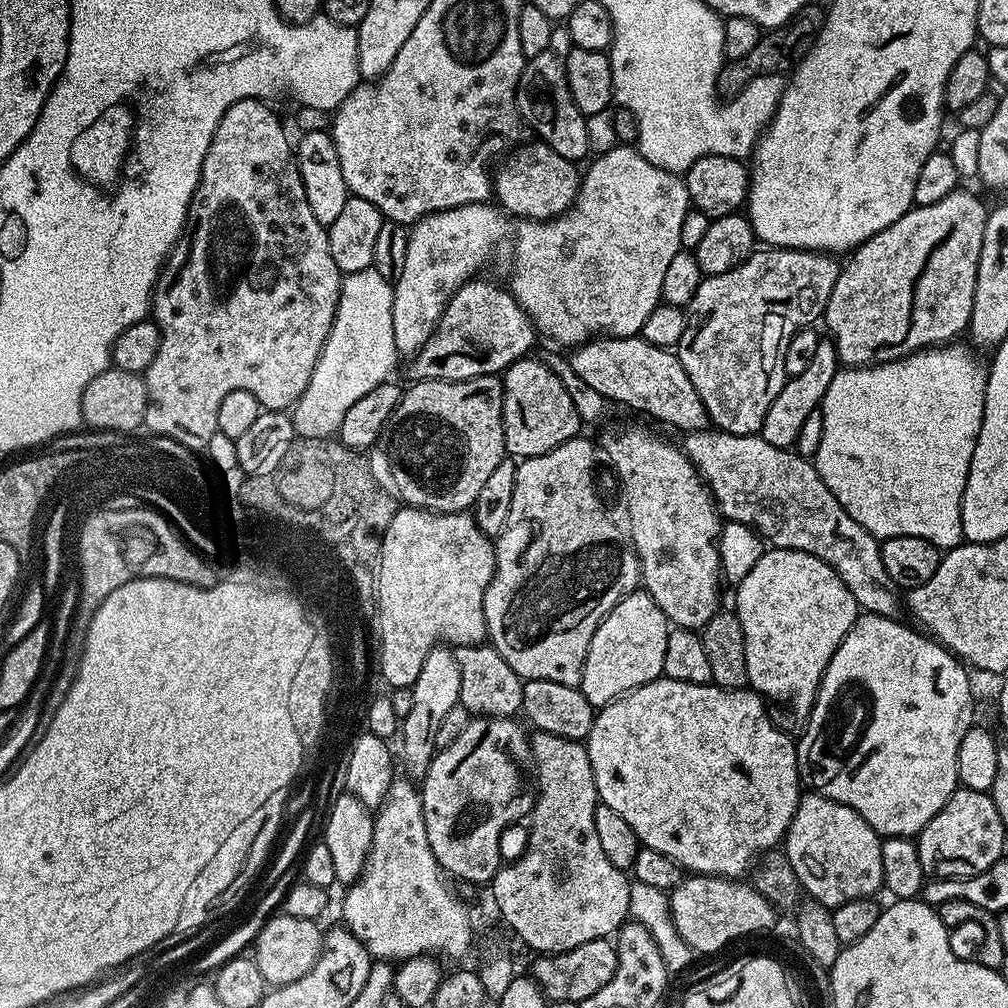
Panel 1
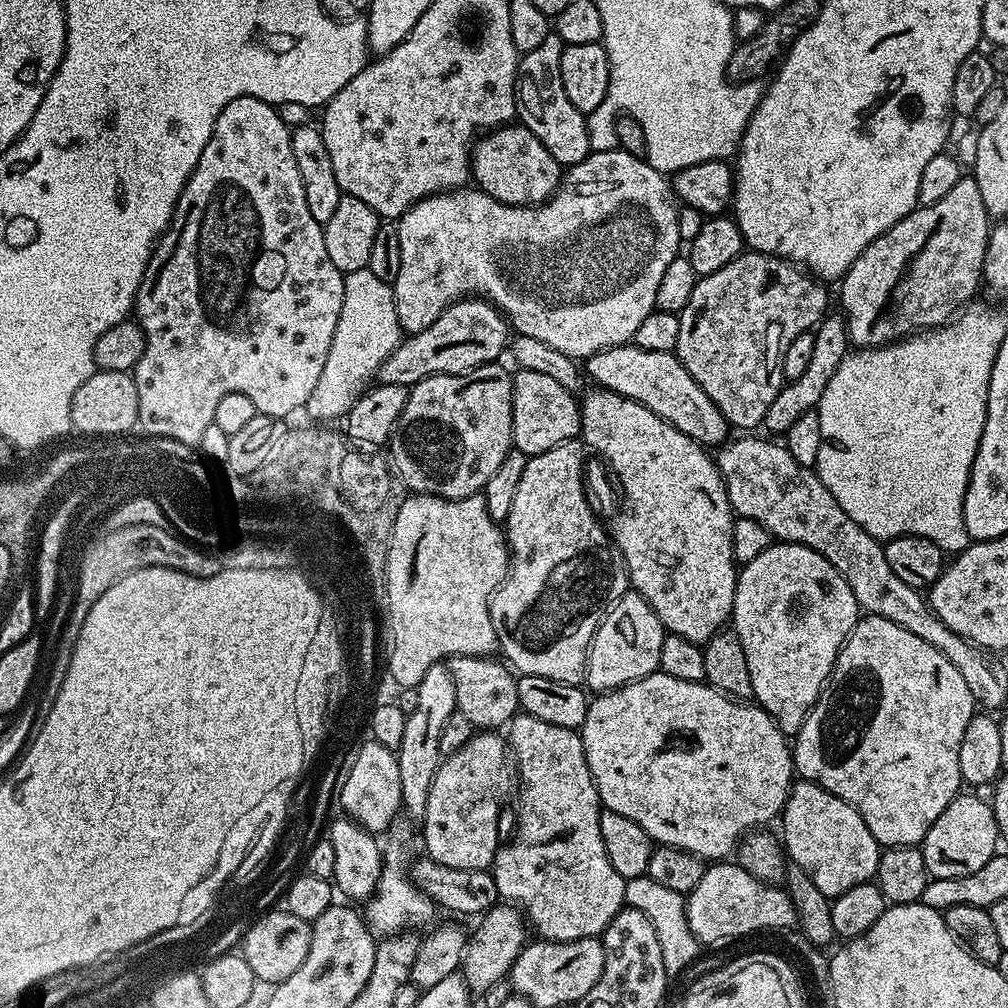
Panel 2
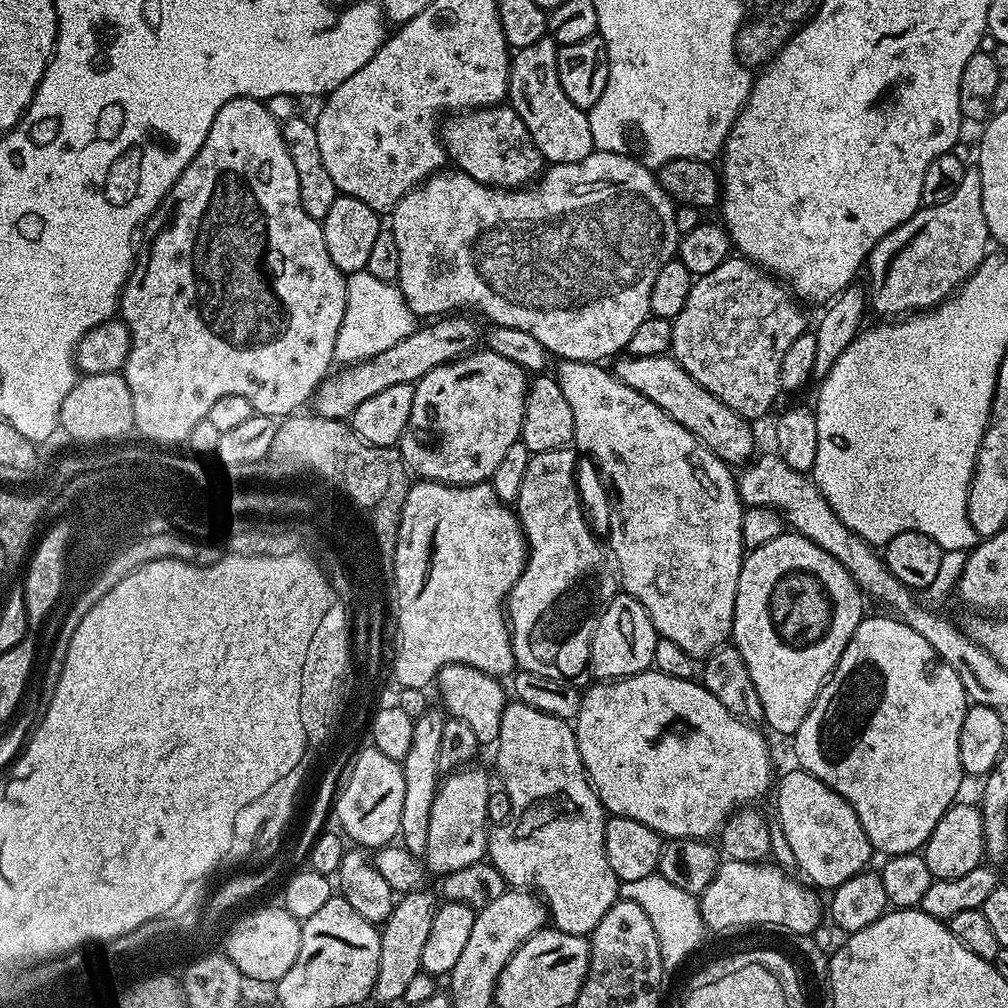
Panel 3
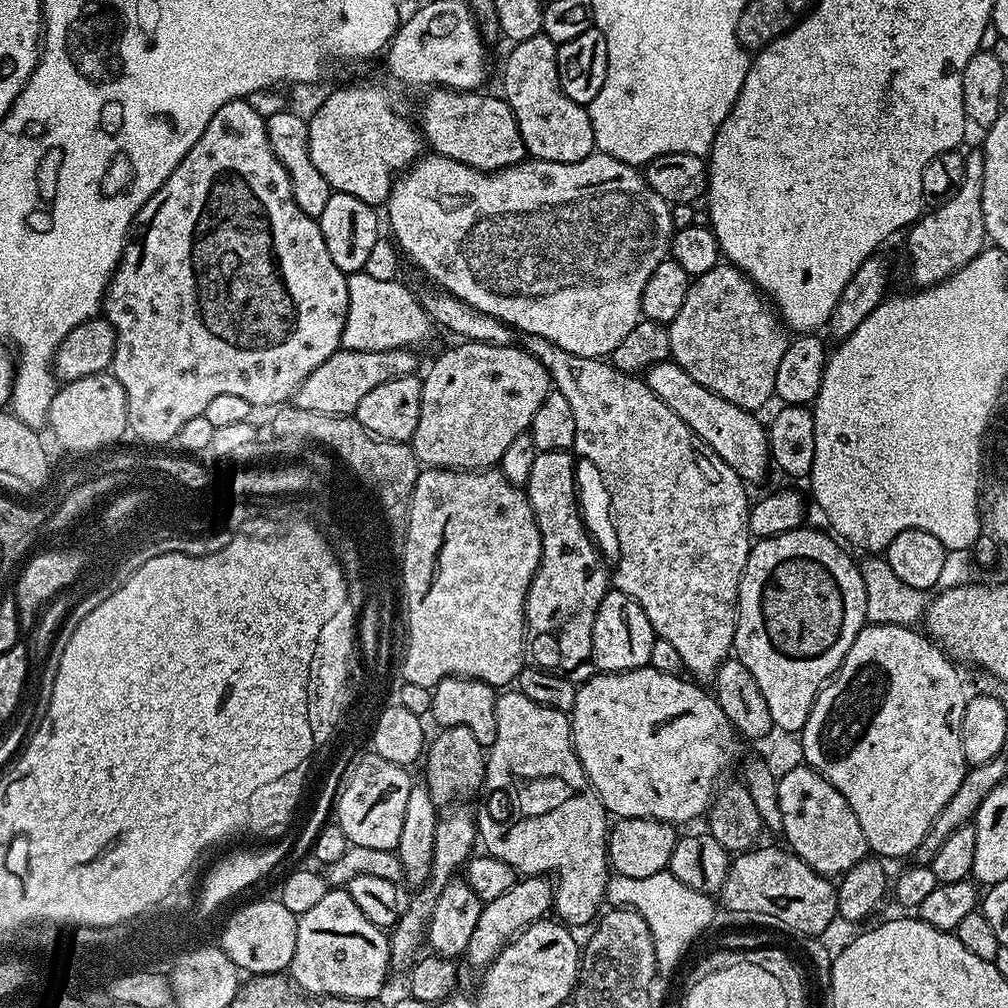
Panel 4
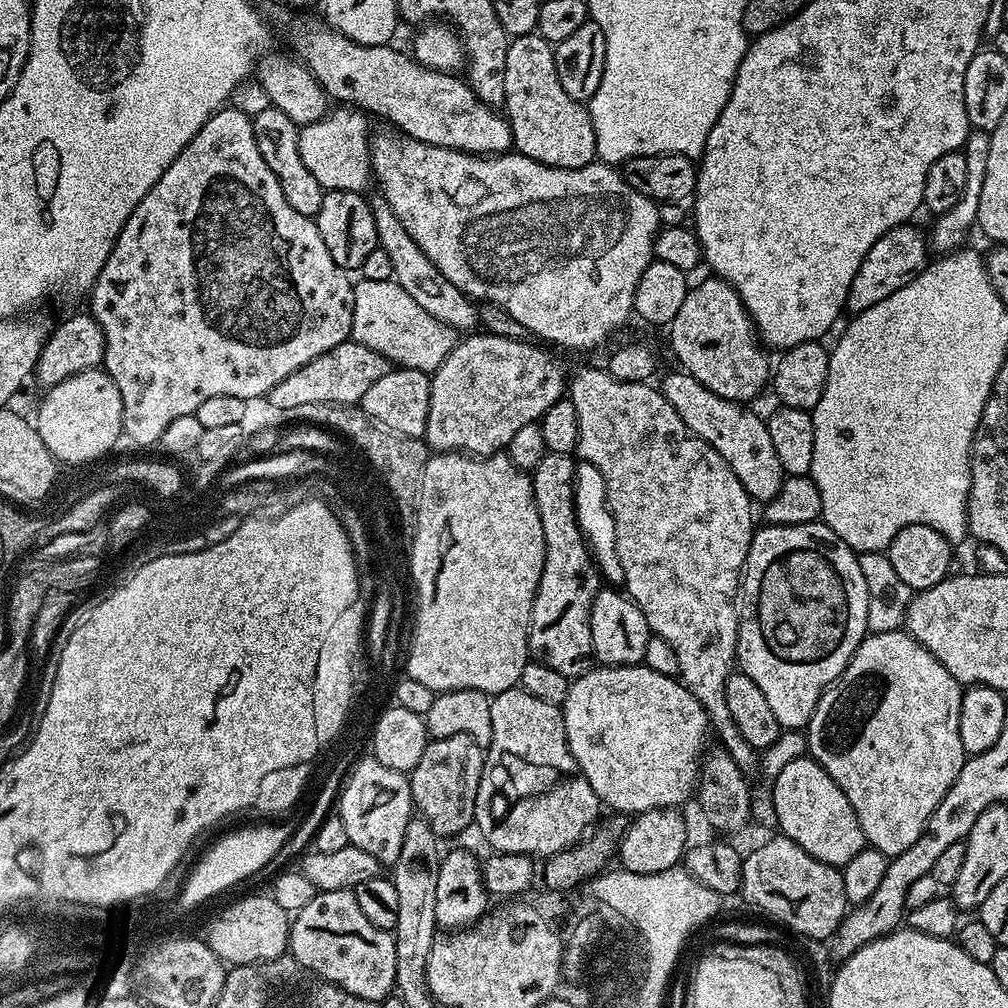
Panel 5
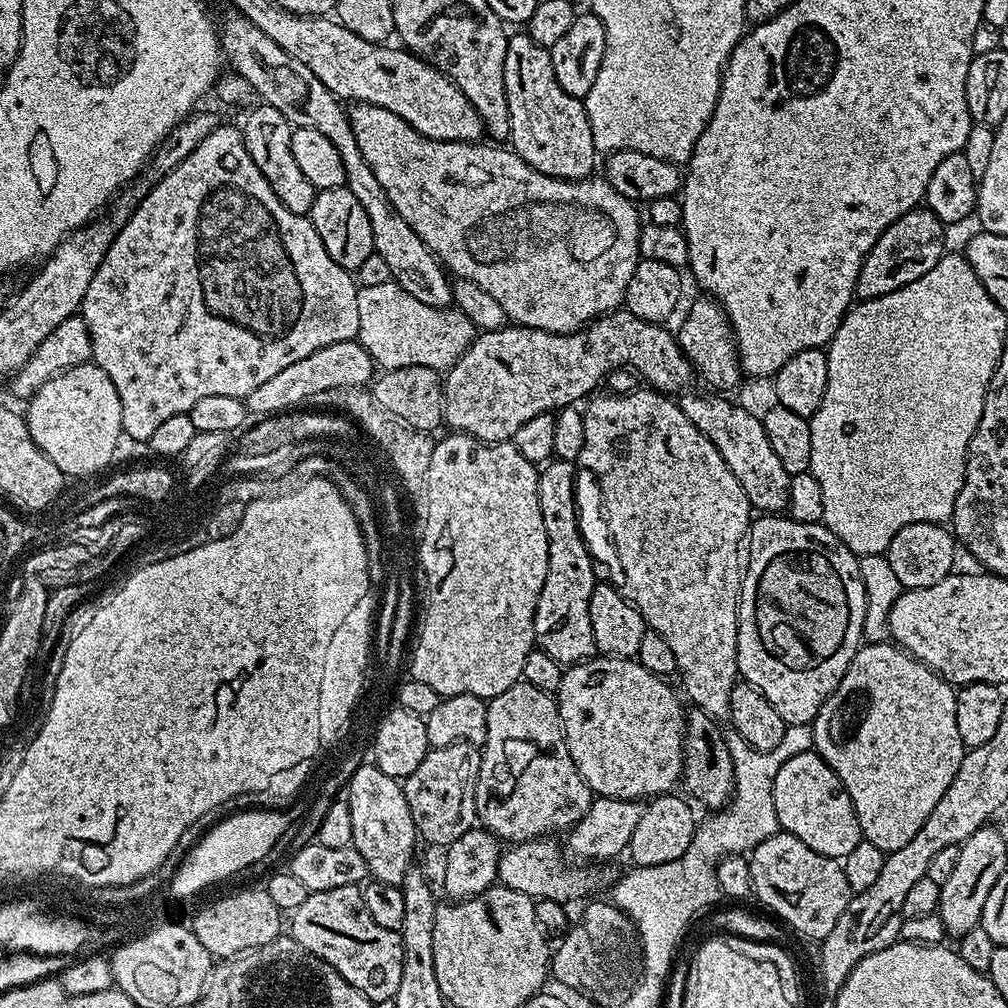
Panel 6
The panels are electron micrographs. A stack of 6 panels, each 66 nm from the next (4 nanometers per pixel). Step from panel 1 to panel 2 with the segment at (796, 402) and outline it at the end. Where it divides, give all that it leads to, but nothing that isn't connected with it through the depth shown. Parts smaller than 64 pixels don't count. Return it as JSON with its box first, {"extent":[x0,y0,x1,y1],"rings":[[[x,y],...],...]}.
{"extent":[763,315,850,434],"rings":[[[825,315],[812,332],[814,351],[806,371],[802,373],[802,378],[787,381],[774,398],[774,402],[768,404],[768,413],[763,422],[765,429],[786,434],[790,426],[794,426],[794,422],[802,418],[802,414],[813,411],[819,405],[822,394],[826,394],[826,385],[830,383],[830,378],[834,378],[834,370],[838,370],[838,366],[842,366],[842,362],[848,357],[850,351],[848,321],[843,315],[832,315]]]}

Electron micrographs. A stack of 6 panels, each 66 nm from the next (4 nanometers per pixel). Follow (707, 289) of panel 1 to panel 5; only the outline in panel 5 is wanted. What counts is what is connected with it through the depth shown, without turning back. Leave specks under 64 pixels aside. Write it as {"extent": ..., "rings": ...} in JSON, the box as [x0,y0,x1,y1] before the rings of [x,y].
{"extent":[670,278,769,402],"rings":[[[719,278],[711,279],[689,287],[686,302],[682,302],[682,310],[670,325],[672,352],[680,363],[677,365],[698,378],[702,386],[714,390],[714,394],[727,400],[752,402],[748,400],[769,383],[769,353],[762,347],[756,326],[735,288]]]}

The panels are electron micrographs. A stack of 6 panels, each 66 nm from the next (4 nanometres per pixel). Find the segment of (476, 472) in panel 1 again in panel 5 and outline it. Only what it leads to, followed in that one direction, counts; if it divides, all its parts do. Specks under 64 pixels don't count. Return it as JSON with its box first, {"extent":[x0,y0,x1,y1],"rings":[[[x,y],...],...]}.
{"extent":[422,335,566,458],"rings":[[[465,335],[457,343],[456,349],[442,362],[442,366],[431,373],[430,414],[426,418],[426,430],[422,439],[433,453],[462,452],[477,458],[503,453],[510,438],[514,438],[522,426],[537,423],[546,414],[546,410],[554,406],[554,402],[565,399],[566,372],[564,376],[563,366],[547,352],[547,347],[531,339],[476,335]]]}

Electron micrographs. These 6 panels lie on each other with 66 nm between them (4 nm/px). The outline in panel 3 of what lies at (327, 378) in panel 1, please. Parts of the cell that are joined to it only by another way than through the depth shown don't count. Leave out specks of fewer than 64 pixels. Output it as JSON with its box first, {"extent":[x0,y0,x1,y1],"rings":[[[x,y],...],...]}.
{"extent":[334,270,418,365],"rings":[[[366,270],[351,273],[347,282],[346,314],[334,346],[334,357],[341,365],[354,364],[374,354],[382,354],[382,350],[394,346],[394,342],[402,342],[402,338],[416,331],[418,318],[395,283],[374,278],[374,274]]]}

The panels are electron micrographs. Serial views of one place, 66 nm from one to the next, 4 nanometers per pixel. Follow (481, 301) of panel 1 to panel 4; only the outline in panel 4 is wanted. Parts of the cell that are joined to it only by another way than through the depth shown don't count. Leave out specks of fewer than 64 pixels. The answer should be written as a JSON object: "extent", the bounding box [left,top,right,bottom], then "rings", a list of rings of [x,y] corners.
{"extent":[294,347,417,416],"rings":[[[339,347],[318,370],[311,372],[300,383],[294,397],[295,407],[302,410],[314,410],[318,414],[331,416],[350,416],[355,413],[358,402],[382,386],[382,382],[390,382],[394,378],[406,378],[417,375],[416,356],[412,348],[391,348],[390,350],[350,350]]]}

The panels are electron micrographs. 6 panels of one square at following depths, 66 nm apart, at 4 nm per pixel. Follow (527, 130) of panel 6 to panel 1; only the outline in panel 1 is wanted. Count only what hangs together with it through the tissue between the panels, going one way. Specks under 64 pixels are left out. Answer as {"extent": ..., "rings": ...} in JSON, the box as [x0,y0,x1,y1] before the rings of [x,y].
{"extent":[516,27,590,162],"rings":[[[553,27],[550,46],[546,46],[542,54],[525,63],[524,72],[520,75],[520,85],[516,88],[516,106],[523,123],[529,124],[540,135],[537,137],[550,146],[550,150],[562,154],[562,158],[580,162],[584,155],[589,155],[590,149],[587,119],[578,110],[578,106],[574,106],[566,78],[566,58],[572,49],[572,39],[567,27]]]}

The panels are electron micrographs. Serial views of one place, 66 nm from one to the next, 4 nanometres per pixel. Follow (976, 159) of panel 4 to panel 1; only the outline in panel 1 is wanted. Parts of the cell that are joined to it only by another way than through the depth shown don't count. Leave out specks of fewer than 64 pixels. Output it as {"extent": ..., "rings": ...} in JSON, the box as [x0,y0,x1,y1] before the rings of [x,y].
{"extent":[822,190,989,366],"rings":[[[957,190],[946,194],[933,204],[922,204],[912,207],[898,222],[886,226],[878,234],[861,244],[847,257],[846,263],[841,267],[838,282],[834,282],[834,290],[830,294],[830,302],[826,302],[826,310],[822,317],[822,324],[828,327],[827,335],[831,337],[836,346],[836,352],[840,356],[840,363],[844,366],[867,366],[869,364],[885,364],[891,360],[900,360],[903,356],[908,356],[912,352],[920,352],[923,348],[933,346],[944,346],[957,339],[956,335],[967,329],[968,323],[972,321],[972,307],[974,306],[974,290],[976,289],[976,279],[978,278],[978,262],[982,254],[982,234],[986,230],[989,209],[984,208],[984,204],[976,196],[971,196],[968,192]]]}

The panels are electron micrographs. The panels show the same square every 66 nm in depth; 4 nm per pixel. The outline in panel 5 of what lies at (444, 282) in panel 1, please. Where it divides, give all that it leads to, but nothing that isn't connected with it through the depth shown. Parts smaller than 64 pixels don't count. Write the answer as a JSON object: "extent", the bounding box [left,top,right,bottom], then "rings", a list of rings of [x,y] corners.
{"extent":[371,130,660,348],"rings":[[[387,130],[371,137],[372,170],[375,183],[380,183],[379,191],[386,202],[390,202],[390,210],[398,214],[398,222],[406,228],[410,238],[422,246],[422,254],[438,266],[438,270],[458,290],[462,290],[473,301],[489,300],[497,304],[502,311],[516,324],[521,324],[528,333],[549,345],[561,344],[564,348],[596,348],[607,336],[612,336],[634,312],[634,290],[638,290],[638,278],[642,278],[642,270],[654,259],[652,247],[656,241],[656,233],[660,231],[660,210],[657,201],[646,194],[638,194],[634,186],[626,183],[623,175],[613,165],[593,162],[581,168],[555,168],[542,162],[534,162],[534,158],[526,158],[521,152],[509,150],[498,156],[475,156],[469,152],[459,152],[446,146],[430,146],[426,142],[410,139],[399,130]]]}

